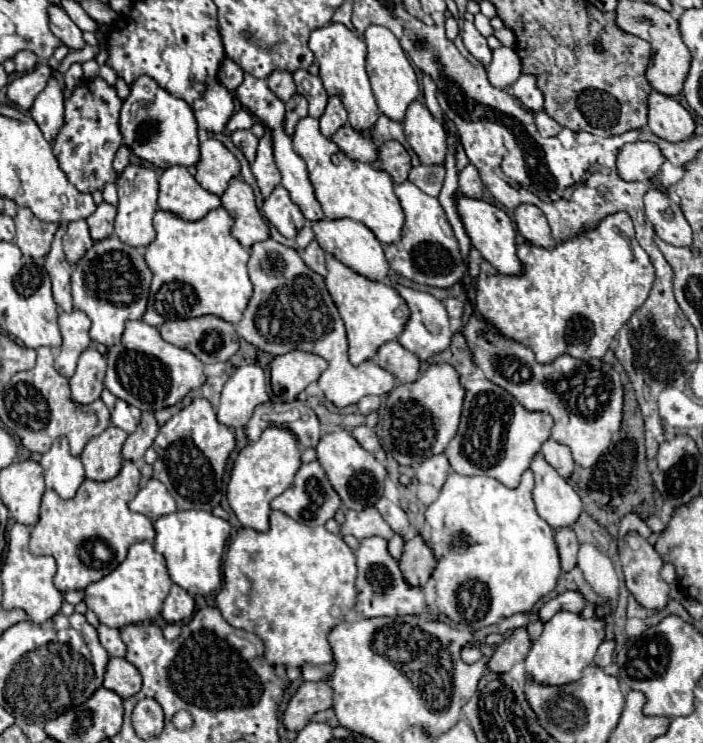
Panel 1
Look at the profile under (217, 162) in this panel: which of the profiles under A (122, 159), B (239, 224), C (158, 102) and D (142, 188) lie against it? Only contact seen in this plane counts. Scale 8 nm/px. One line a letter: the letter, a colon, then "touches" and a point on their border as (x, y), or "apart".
A: apart
B: touches (227, 184)
C: touches (199, 154)
D: apart

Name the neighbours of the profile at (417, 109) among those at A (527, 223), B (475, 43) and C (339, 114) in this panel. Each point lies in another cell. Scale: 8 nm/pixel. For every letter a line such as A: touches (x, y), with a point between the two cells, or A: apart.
A: apart
B: apart
C: apart

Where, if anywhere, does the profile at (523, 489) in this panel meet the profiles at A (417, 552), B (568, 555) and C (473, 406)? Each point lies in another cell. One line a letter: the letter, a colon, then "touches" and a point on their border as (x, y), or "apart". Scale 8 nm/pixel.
A: touches (434, 557)
B: touches (557, 550)
C: touches (493, 477)

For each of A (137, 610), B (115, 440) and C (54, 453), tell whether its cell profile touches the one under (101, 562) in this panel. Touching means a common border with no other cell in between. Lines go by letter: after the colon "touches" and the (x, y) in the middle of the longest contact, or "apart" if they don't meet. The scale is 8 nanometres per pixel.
A: touches (118, 564)
B: touches (107, 479)
C: touches (63, 497)

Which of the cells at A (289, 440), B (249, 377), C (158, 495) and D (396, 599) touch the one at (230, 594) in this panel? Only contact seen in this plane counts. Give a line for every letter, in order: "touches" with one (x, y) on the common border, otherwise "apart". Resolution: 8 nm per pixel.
A: touches (257, 529)
B: apart
C: apart
D: touches (355, 579)

